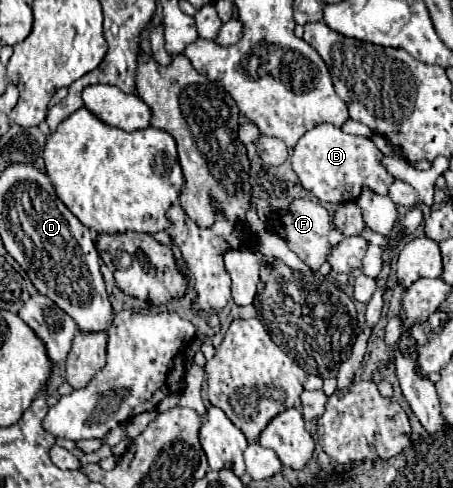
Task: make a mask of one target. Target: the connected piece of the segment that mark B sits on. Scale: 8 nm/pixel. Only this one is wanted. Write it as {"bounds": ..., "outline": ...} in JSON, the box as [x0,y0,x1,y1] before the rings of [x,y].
{"bounds":[291,123,395,205],"outline":[[[321,123],[299,139],[299,143],[293,149],[291,163],[293,171],[297,173],[301,185],[307,191],[311,191],[323,203],[339,205],[357,201],[365,189],[375,191],[379,195],[387,195],[395,179],[387,173],[383,157],[385,155],[375,147],[375,143],[369,137],[347,135],[331,123]]]}

